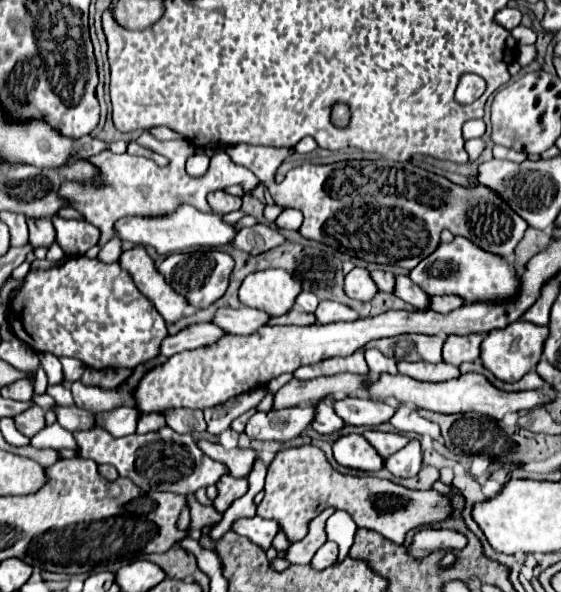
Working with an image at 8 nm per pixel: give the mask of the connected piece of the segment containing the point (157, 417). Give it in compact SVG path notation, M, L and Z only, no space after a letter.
M150 413L140 416L136 429L137 434L154 432L166 425L165 418L160 413Z

